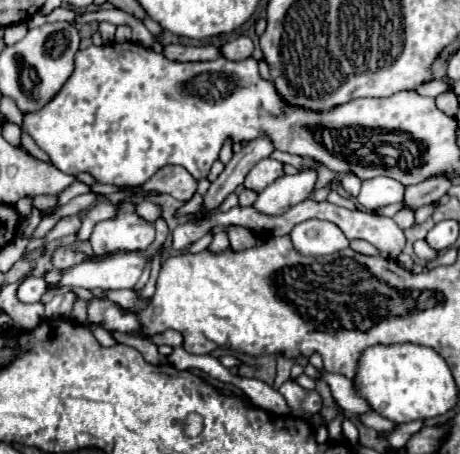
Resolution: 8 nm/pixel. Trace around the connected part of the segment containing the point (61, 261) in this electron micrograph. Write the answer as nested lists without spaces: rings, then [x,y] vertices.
[[[62,248],[62,250],[58,250],[58,252],[52,254],[52,262],[54,262],[56,268],[70,268],[70,266],[76,266],[76,264],[80,264],[80,262],[84,262],[84,260],[86,260],[86,258],[84,258],[82,254],[72,252],[72,250],[68,250],[68,248]]]

